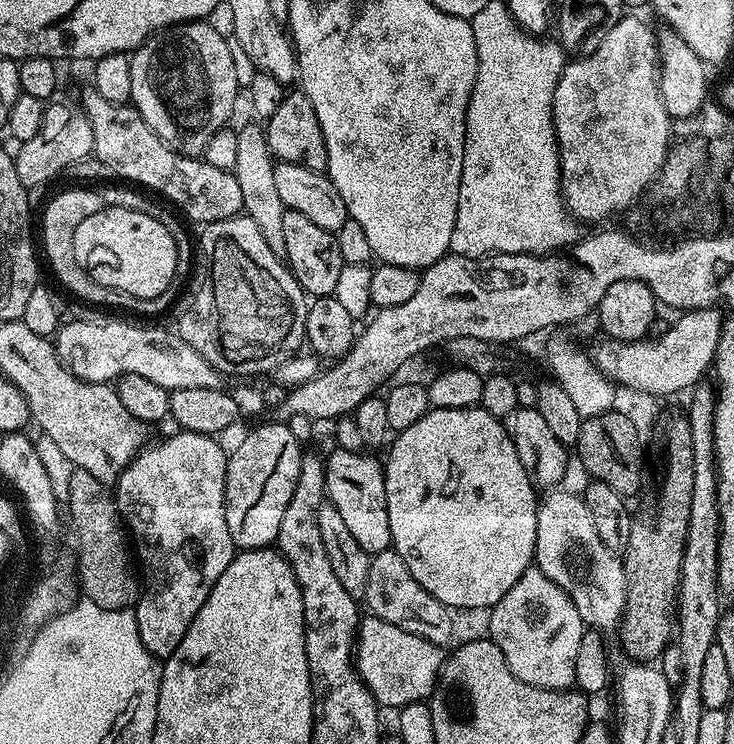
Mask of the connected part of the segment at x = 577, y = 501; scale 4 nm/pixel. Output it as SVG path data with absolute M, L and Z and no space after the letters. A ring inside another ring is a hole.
M552 490L536 509L535 567L550 578L574 602L574 610L589 629L601 634L619 629L626 606L626 574L623 559L598 538L590 506L583 495Z

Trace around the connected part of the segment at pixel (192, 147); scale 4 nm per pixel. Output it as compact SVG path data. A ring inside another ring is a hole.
M190 20L186 24L171 24L148 37L130 55L131 103L160 141L184 156L199 157L205 151L212 136L229 123L227 120L236 108L236 92L241 91L234 58L230 58L229 37L208 23L212 22Z

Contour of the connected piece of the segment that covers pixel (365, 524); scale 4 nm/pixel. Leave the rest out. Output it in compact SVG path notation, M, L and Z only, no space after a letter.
M333 447L332 453L326 456L328 469L327 503L338 510L338 514L346 521L350 535L366 550L369 556L374 557L382 550L392 547L390 534L390 514L386 506L386 478L384 464L374 457L367 456L367 451L346 450Z

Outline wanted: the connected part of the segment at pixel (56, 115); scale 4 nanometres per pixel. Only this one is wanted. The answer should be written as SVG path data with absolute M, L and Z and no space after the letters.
M52 102L45 107L42 118L42 130L30 138L30 142L20 144L15 153L18 178L22 178L24 187L35 190L39 184L52 180L67 164L76 164L79 160L91 157L94 152L94 134L83 107L72 104Z

